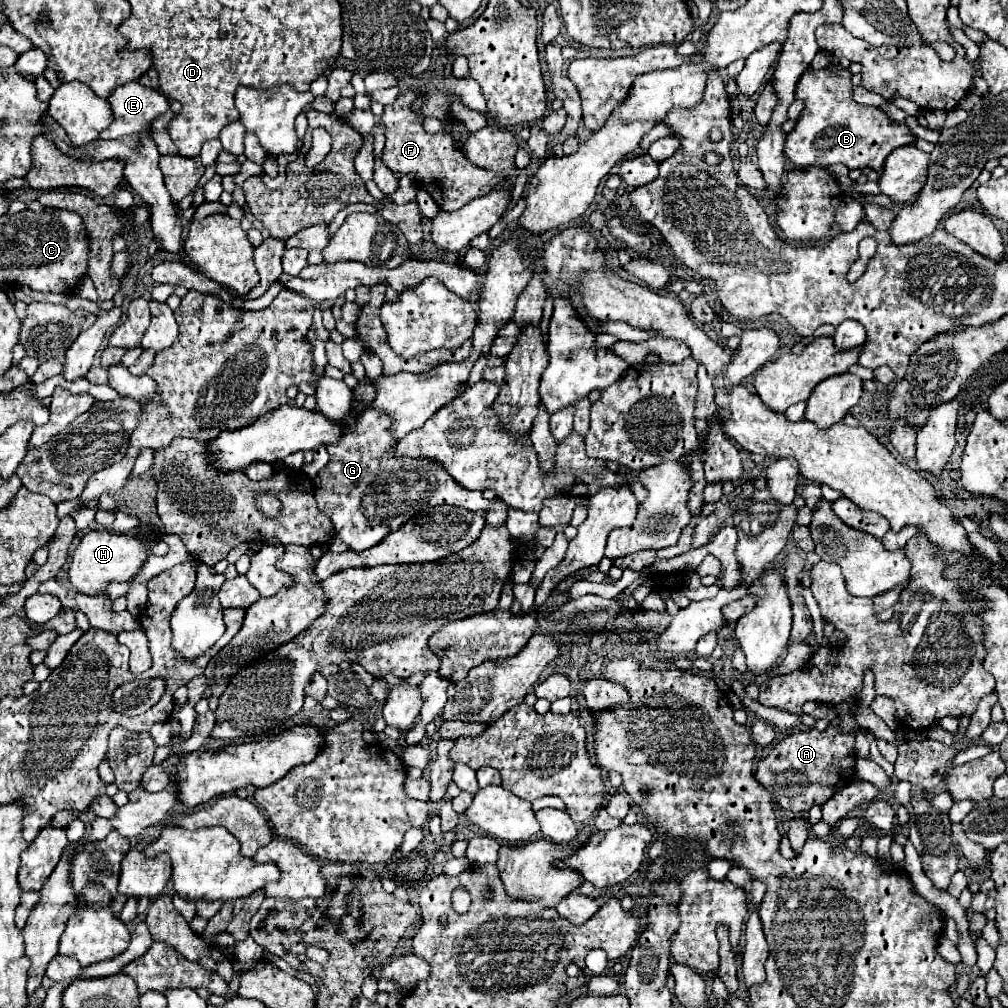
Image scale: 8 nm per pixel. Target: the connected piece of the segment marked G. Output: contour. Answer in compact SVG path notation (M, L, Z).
M367 407L361 413L357 423L359 425L355 425L355 427L347 429L347 433L343 433L339 443L327 445L329 463L319 471L319 485L315 489L317 507L327 517L331 517L337 537L343 539L351 551L365 551L365 549L379 545L379 541L383 541L383 537L387 537L387 533L399 529L413 515L425 511L427 507L453 505L453 507L465 507L469 511L481 511L481 509L489 511L493 507L495 501L483 499L481 491L463 489L443 469L443 465L435 465L435 461L427 461L425 457L415 459L415 457L399 457L397 453L391 453L391 449L395 447L397 441L395 441L395 437L391 437L391 417L387 417L387 413L379 413L379 409Z

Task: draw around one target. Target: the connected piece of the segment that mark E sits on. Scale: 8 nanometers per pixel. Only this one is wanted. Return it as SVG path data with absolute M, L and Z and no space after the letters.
M131 81L119 89L113 89L107 101L113 109L113 123L101 133L101 139L119 139L149 131L151 121L169 109L165 95L141 85L139 81Z

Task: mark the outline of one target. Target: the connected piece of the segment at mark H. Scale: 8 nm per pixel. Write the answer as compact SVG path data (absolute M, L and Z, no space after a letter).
M97 527L85 533L73 551L69 561L69 581L85 595L99 595L109 583L131 581L131 577L141 571L147 557L149 555L143 541L123 533L113 533L105 527Z

